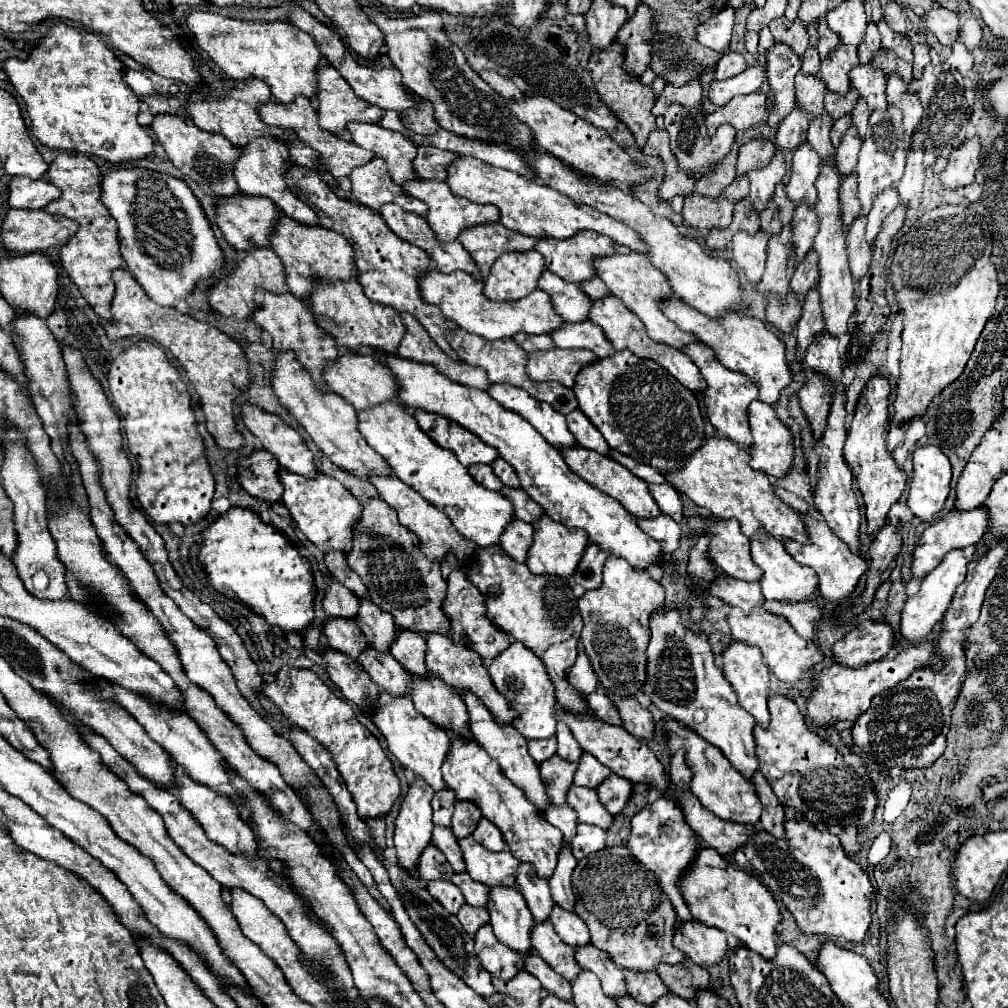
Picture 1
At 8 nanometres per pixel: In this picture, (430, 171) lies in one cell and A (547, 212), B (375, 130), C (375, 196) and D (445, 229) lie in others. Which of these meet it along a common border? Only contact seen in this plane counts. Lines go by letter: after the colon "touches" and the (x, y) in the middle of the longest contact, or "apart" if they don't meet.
A: touches (448, 168)
B: touches (413, 163)
C: apart
D: touches (430, 180)

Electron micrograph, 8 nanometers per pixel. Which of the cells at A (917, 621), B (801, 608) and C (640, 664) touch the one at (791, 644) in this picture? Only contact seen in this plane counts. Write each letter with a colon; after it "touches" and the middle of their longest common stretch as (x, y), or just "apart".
A: apart
B: touches (788, 623)
C: apart

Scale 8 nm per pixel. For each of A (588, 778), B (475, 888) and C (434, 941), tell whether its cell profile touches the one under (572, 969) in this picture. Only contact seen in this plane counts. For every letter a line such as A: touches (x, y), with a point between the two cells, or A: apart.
A: apart
B: apart
C: apart

